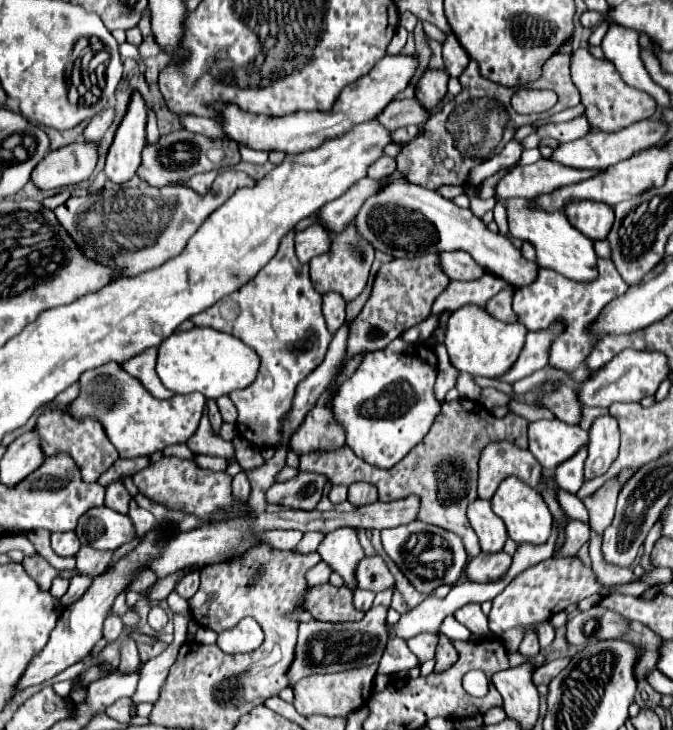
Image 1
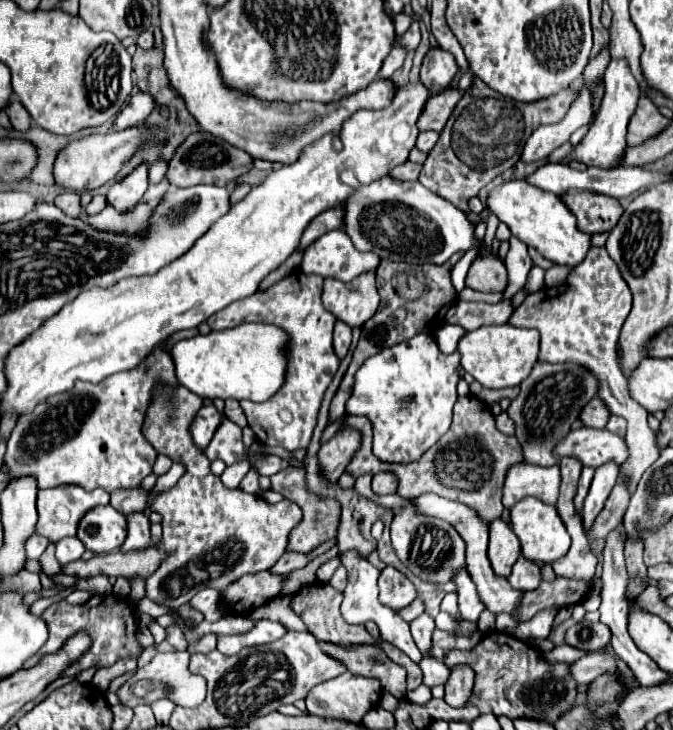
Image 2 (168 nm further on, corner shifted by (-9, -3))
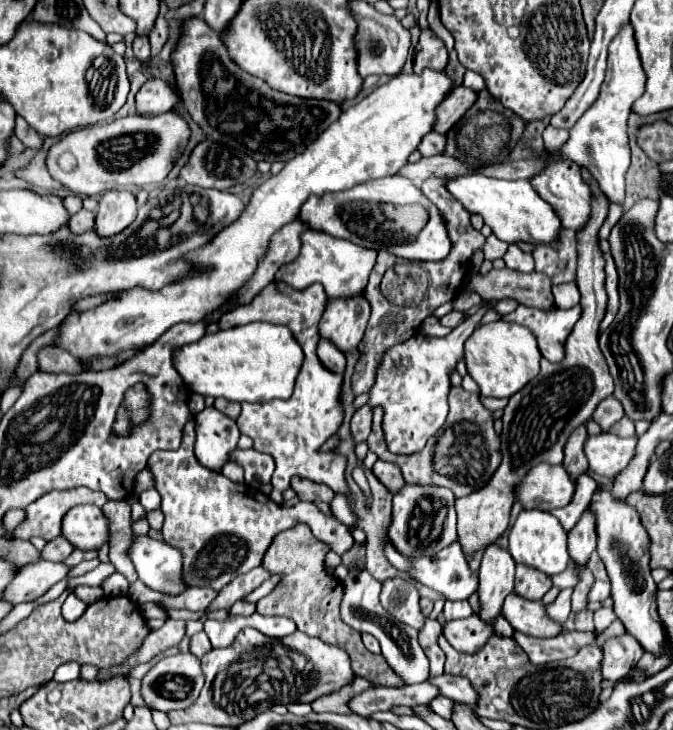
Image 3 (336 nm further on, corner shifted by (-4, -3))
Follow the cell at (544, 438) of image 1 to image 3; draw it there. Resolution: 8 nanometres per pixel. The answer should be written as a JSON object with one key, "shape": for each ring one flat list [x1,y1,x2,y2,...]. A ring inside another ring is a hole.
{"shape":[[604,432,600,436,590,436,584,450,588,464,596,474,618,476,636,456,636,436,620,438]]}

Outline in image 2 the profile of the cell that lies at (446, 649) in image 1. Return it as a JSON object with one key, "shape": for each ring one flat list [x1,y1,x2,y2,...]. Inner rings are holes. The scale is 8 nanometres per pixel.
{"shape":[[455,664,449,672,449,680,445,682,445,702,449,706,465,706,473,688,473,670,469,666]]}

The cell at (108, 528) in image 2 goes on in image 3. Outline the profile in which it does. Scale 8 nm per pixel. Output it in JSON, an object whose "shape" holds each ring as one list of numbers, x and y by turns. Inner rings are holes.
{"shape":[[78,506,62,518,62,536,80,550,98,550,108,542,108,520,96,506]]}

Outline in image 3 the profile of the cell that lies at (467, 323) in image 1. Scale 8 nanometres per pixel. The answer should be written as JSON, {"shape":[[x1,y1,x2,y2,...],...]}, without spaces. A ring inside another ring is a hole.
{"shape":[[504,320,478,326,474,334,466,340,464,356,468,374,478,384,480,394,492,398,510,398,512,394,522,390,534,376,538,376,542,360,536,336,526,326]]}

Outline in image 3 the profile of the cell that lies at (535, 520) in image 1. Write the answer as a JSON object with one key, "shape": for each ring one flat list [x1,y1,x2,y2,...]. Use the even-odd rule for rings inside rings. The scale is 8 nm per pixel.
{"shape":[[522,510,516,524,512,526,508,538,510,538,508,552,516,564,536,568,536,570,544,572,546,576,560,574,568,568,570,558,568,558,568,550,566,550,566,532,550,512]]}

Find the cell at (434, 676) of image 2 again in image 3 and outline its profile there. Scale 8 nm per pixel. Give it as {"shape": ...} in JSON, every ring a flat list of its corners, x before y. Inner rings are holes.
{"shape":[[442,674,436,678,428,678,434,686,440,686,442,696,466,704,470,708,478,706,478,692,472,688,472,684,468,682,468,678,462,676,450,676,450,674]]}

